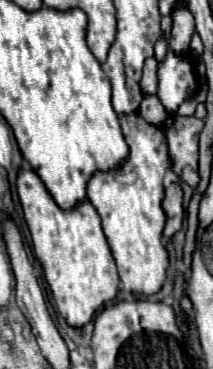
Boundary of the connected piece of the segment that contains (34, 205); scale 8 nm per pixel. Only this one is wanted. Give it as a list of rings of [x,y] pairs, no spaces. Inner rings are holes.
[[[29,168],[19,172],[17,192],[27,226],[31,230],[33,250],[43,266],[57,312],[69,326],[81,328],[91,322],[93,314],[119,292],[119,276],[107,238],[101,230],[101,218],[89,200],[81,202],[69,212],[61,210],[43,186],[41,178]]]

